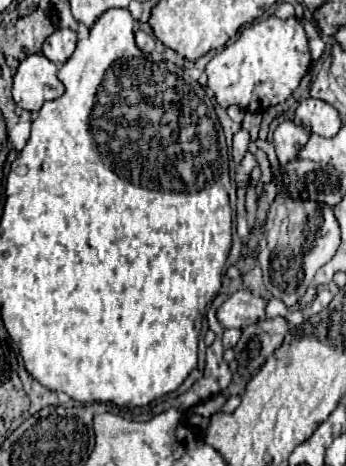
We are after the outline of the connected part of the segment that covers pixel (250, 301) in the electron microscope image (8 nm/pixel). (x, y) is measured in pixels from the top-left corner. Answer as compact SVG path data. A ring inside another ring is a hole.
M240 289L222 303L222 307L218 309L218 321L224 329L244 329L248 325L254 325L256 321L266 319L266 305L266 297L258 297L248 289Z

